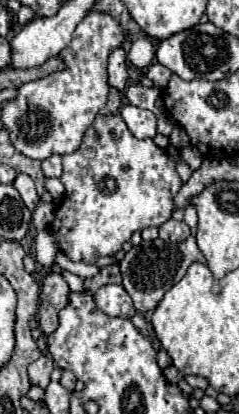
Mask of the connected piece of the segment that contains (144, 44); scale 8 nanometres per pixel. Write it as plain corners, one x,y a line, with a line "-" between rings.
139,37
131,43
131,49
127,53
127,59
131,61
131,65
135,65
137,69
147,69
153,59
155,59
155,49
153,43
145,37

